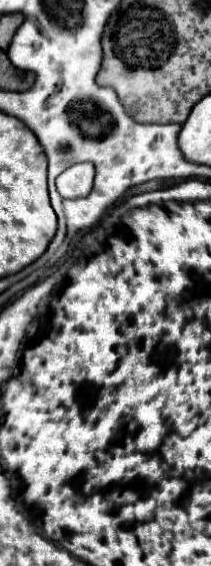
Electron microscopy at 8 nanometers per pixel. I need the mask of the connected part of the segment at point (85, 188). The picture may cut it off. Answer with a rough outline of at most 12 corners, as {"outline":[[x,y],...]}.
{"outline":[[74,164],[56,178],[62,198],[90,194],[92,164]]}

